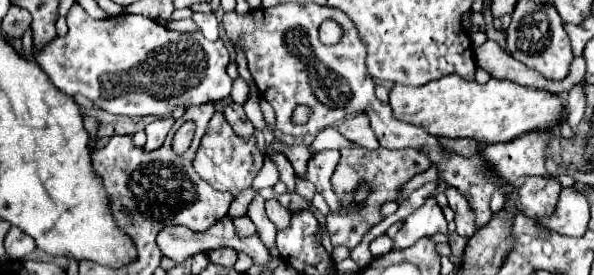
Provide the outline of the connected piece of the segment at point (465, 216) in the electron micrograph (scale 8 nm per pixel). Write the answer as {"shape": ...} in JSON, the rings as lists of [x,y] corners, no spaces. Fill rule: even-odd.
{"shape":[[[447,188],[447,200],[449,200],[449,206],[453,208],[455,212],[455,224],[457,224],[457,234],[459,236],[465,236],[465,238],[471,238],[475,232],[477,232],[477,226],[475,226],[475,212],[471,210],[469,202],[465,200],[465,196],[461,192],[457,192],[457,188]]]}

